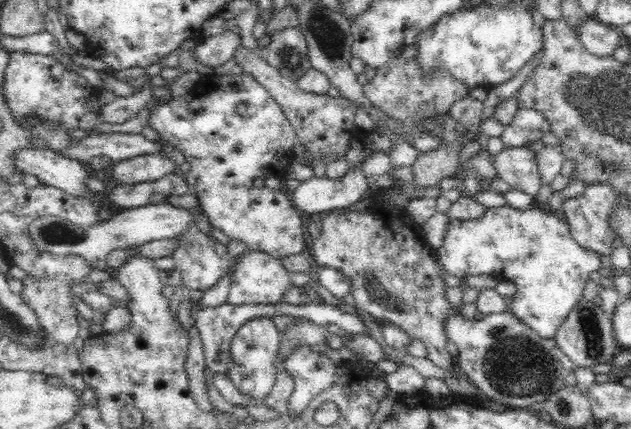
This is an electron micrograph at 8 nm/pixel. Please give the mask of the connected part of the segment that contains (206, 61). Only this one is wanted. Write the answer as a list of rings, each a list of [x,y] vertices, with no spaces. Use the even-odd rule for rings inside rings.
[[[229,30],[222,35],[202,38],[202,41],[192,49],[191,54],[198,65],[215,68],[231,58],[238,44],[240,44],[240,37]]]

